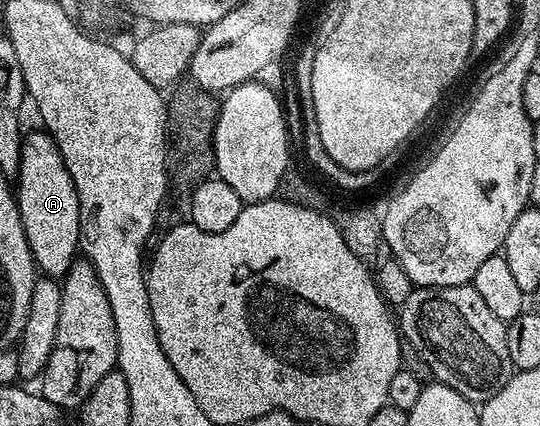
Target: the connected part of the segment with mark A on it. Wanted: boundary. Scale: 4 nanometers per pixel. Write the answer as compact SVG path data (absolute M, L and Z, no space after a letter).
M38 129L32 134L30 131L23 139L17 179L17 201L23 231L35 258L36 267L44 275L59 280L76 262L81 250L79 201L73 176L69 176L69 168L65 168L57 144L46 129Z

